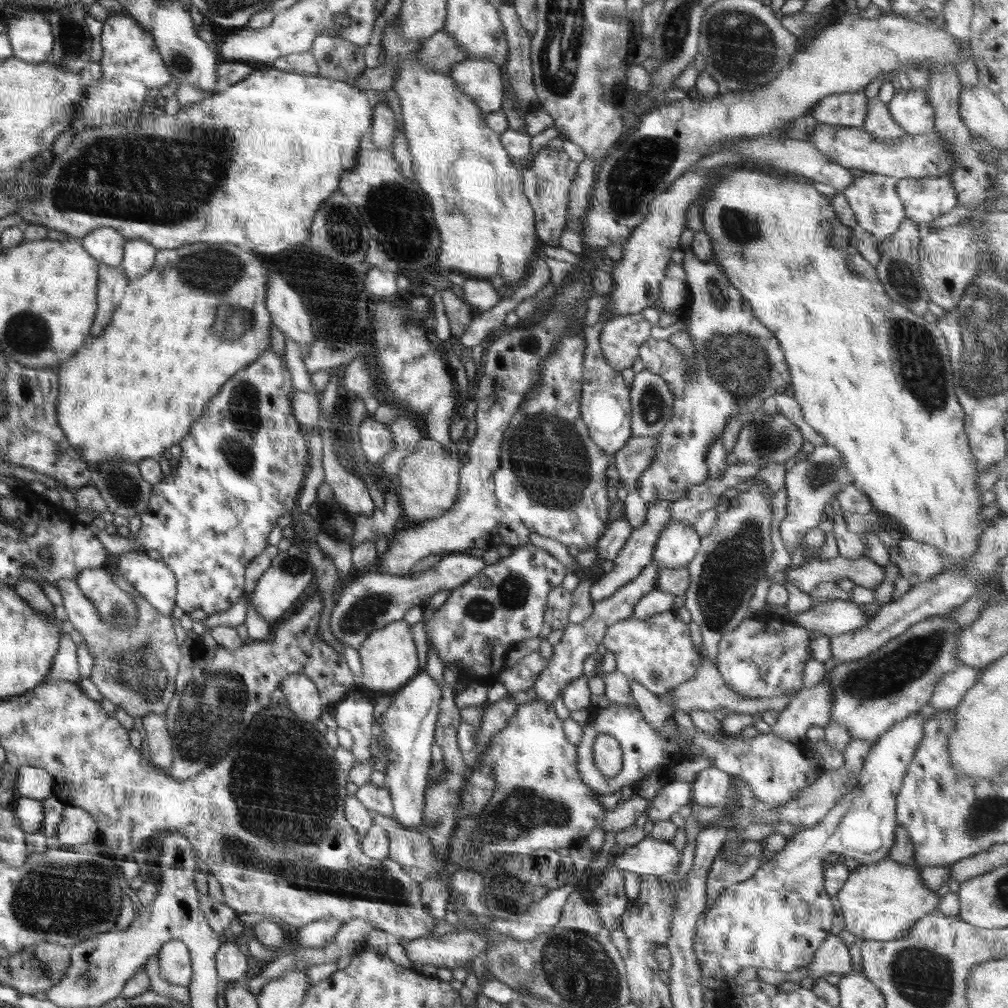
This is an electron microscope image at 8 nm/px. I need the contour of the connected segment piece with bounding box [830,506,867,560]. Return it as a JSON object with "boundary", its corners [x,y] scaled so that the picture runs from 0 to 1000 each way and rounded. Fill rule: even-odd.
{"boundary":[[[826,502],[823,505],[823,511],[826,518],[826,529],[832,546],[832,553],[841,554],[843,556],[851,556],[859,554],[860,540],[857,536],[857,530],[854,530],[854,535],[849,529],[839,529],[835,514],[835,507]]]}

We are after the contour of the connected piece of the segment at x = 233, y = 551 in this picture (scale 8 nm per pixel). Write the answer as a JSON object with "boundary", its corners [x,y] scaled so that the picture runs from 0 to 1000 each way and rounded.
{"boundary":[[[269,343],[256,352],[256,355],[237,367],[230,375],[227,375],[218,386],[218,389],[203,403],[202,411],[194,419],[193,423],[183,433],[177,440],[181,445],[181,454],[176,457],[177,462],[171,466],[168,472],[162,472],[162,476],[152,482],[153,489],[150,497],[147,498],[147,506],[140,510],[140,523],[134,531],[121,533],[117,529],[109,531],[104,526],[98,528],[99,538],[106,543],[109,550],[121,550],[131,547],[136,542],[147,544],[156,554],[171,565],[175,571],[176,588],[174,599],[184,607],[191,605],[202,605],[206,611],[224,607],[242,589],[242,577],[244,563],[250,559],[266,542],[266,530],[275,521],[276,514],[294,506],[296,500],[297,487],[299,487],[307,465],[307,441],[306,435],[300,431],[300,426],[296,423],[293,413],[290,411],[289,395],[292,390],[288,368],[285,366],[283,354],[275,353],[270,348]]]}

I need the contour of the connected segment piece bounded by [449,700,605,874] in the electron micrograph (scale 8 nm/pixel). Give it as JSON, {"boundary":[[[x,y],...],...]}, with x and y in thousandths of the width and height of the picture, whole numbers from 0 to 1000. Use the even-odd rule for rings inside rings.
{"boundary":[[[528,694],[528,698],[514,700],[512,709],[505,714],[503,721],[489,732],[483,746],[479,746],[475,758],[490,763],[491,783],[479,802],[479,808],[453,812],[445,833],[445,857],[450,862],[471,863],[479,867],[507,847],[524,847],[536,841],[567,843],[567,839],[573,839],[589,822],[595,822],[598,818],[600,801],[590,791],[594,788],[576,773],[572,763],[572,740],[562,733],[558,714],[545,698]]]}

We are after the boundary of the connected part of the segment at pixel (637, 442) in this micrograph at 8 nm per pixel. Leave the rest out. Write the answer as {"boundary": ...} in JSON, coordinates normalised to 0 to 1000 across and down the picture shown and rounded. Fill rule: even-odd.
{"boundary":[[[653,432],[627,435],[607,451],[617,482],[623,488],[633,487],[634,475],[651,451],[651,437]]]}

